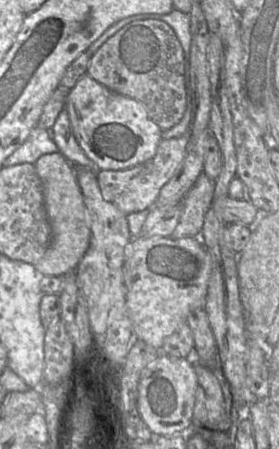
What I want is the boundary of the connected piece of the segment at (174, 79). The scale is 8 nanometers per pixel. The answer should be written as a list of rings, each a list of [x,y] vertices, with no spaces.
[[[138,20],[121,28],[91,56],[87,73],[108,89],[141,102],[162,131],[177,125],[184,116],[187,105],[185,55],[174,30],[164,21]]]

